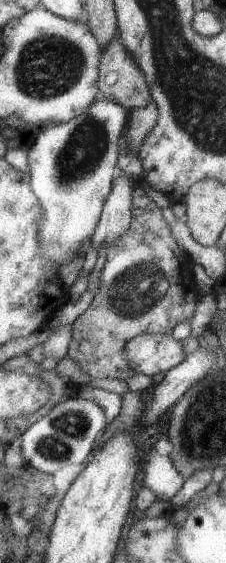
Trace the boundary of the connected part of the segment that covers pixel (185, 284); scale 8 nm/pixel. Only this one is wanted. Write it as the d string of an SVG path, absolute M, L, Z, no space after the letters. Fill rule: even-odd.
M133 181L132 187L140 187L137 189L139 193L133 193L135 199L130 205L131 212L131 221L129 222L128 229L123 232L123 235L120 235L117 239L114 239L110 243L109 247L106 249L106 258L104 259L104 264L98 276L98 291L94 294L90 305L75 318L72 323L72 336L70 337L70 342L68 343L68 350L66 351L67 355L71 359L77 360L77 364L85 375L89 375L92 379L99 377L101 379L127 379L136 373L131 369L131 366L126 362L126 359L122 356L122 347L126 344L127 340L133 339L133 337L138 336L139 334L169 334L170 331L183 319L187 319L188 316L191 316L194 309L195 303L199 301L200 293L197 289L195 282L193 282L193 277L191 276L191 266L193 263L189 259L185 251L181 251L175 244L175 238L171 236L169 227L167 223L163 220L163 208L159 207L159 201L155 201L155 197L151 197L151 193L147 193L148 187L145 186L140 181Z

